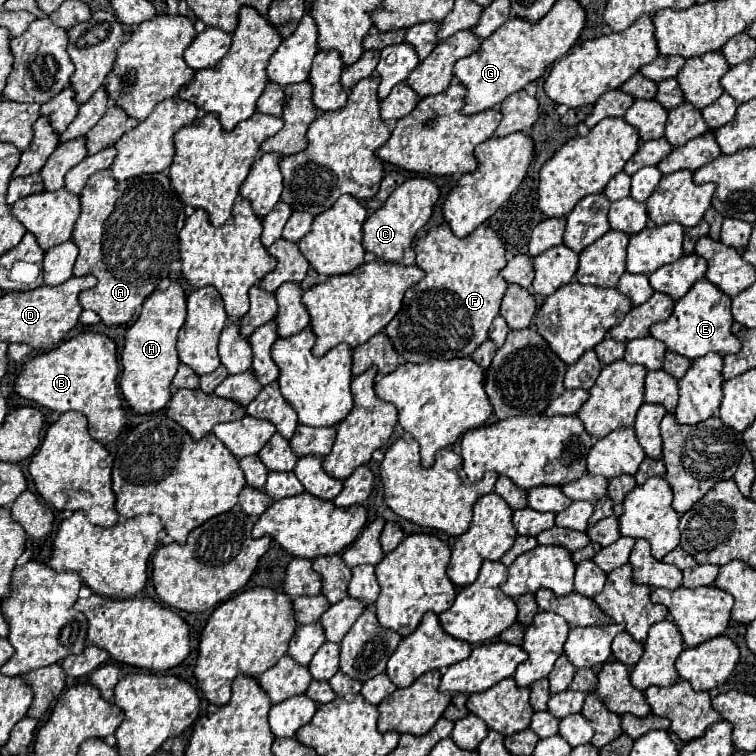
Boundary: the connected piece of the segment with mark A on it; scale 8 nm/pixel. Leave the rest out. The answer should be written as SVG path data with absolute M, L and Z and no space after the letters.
M102 170L88 178L80 194L80 216L74 224L72 240L78 246L74 276L96 276L98 284L80 294L80 306L96 312L106 326L126 326L136 316L144 300L158 288L160 280L168 276L170 264L180 258L178 234L184 226L184 206L170 188L166 174L146 174L132 180L116 182L110 170Z

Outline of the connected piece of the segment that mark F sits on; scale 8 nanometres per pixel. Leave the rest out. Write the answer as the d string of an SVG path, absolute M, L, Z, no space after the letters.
M440 224L430 228L414 244L416 266L426 272L426 276L414 284L406 294L400 312L384 328L384 334L390 338L394 350L406 362L428 362L432 358L452 360L470 356L482 342L488 340L488 328L500 312L500 300L508 288L506 280L500 276L500 270L506 266L506 250L498 236L488 226L478 226L470 236L458 238L452 234L450 226Z

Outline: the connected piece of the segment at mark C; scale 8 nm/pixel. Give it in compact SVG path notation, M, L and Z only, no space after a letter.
M410 178L398 186L390 198L364 222L364 250L386 262L400 262L406 248L412 246L418 230L430 220L436 200L440 198L438 186L430 178Z

